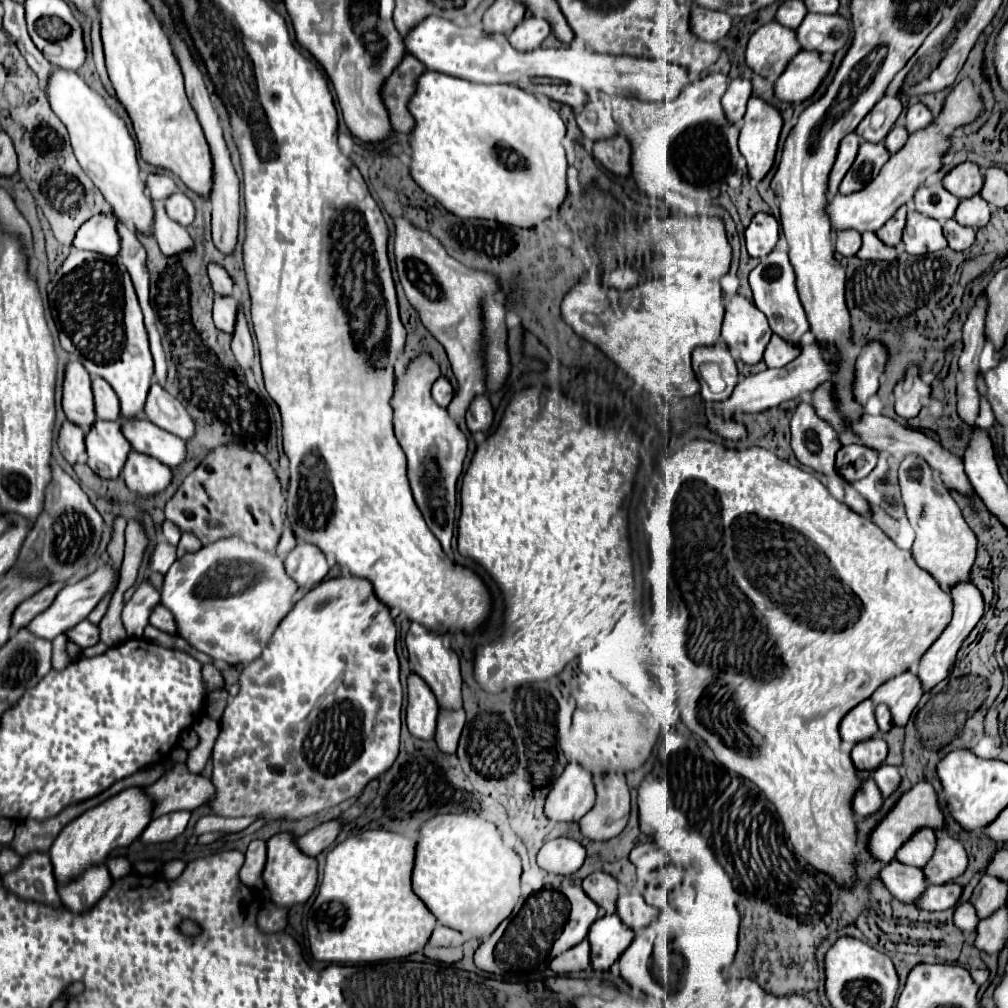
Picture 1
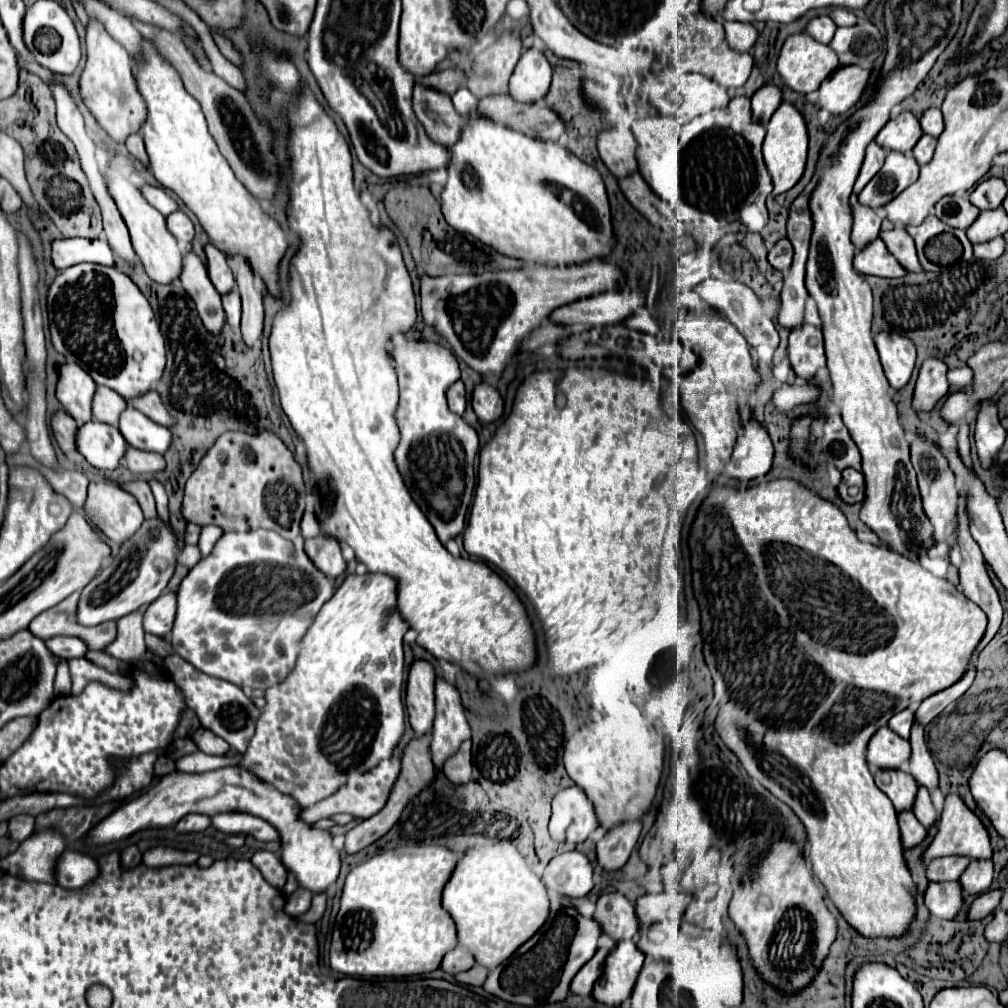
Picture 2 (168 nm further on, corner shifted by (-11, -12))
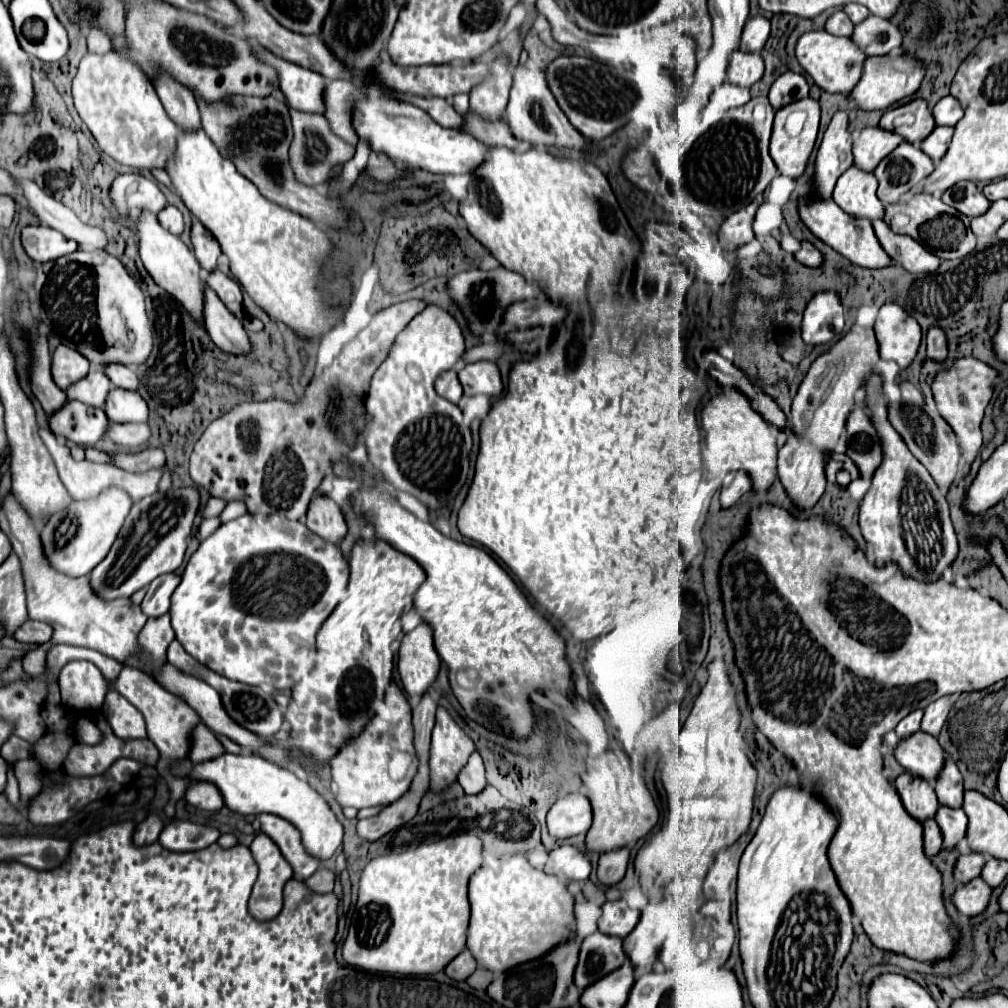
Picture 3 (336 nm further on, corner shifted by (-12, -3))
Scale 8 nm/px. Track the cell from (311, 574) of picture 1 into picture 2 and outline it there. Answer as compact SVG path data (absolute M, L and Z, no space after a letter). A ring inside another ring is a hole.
M317 536L305 540L305 552L315 562L315 566L327 574L331 580L335 580L339 574L345 572L345 560L341 556L341 548L337 540L331 540L329 536Z

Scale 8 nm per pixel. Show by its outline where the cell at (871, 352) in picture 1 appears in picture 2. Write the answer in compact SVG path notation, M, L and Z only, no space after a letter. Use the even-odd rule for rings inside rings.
M879 332L875 334L875 346L891 388L903 388L915 366L917 352L913 340L907 340L907 336L895 336L895 332Z

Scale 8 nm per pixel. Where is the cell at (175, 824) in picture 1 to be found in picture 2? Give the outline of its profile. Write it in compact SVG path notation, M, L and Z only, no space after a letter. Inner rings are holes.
M191 814L183 816L183 820L177 822L177 832L201 832L211 824L211 816L205 814Z

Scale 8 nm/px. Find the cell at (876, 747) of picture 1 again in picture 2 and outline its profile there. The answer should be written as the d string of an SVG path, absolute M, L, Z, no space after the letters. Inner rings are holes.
M881 770L881 774L875 778L879 790L893 800L897 812L911 810L911 800L915 800L915 792L919 788L911 774L903 770Z

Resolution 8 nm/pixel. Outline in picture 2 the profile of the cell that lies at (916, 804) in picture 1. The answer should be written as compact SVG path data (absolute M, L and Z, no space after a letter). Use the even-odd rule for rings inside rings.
M959 794L947 796L945 808L941 812L941 820L937 824L937 836L935 842L929 846L929 850L925 852L925 862L931 862L933 858L941 858L941 856L969 856L973 860L981 860L981 858L991 860L993 856L989 830L981 822L981 818L965 806Z

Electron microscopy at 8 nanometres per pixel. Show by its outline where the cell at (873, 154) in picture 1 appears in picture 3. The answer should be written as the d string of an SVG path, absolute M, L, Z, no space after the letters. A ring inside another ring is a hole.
M902 141L880 165L874 175L878 179L878 197L884 203L896 203L900 195L912 189L918 181L928 177L934 169L930 157L908 141Z

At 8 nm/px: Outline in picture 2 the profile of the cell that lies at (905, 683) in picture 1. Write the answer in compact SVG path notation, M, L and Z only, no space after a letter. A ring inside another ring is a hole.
M913 724L909 740L911 740L911 748L913 748L913 756L909 762L911 776L917 780L919 786L925 786L929 792L939 790L939 772L937 772L937 766L935 766L935 760L933 760L929 748L927 748L923 728L919 724Z

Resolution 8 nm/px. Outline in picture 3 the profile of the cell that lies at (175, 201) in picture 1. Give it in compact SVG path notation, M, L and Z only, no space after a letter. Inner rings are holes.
M172 205L164 207L164 209L158 213L158 219L160 219L160 225L162 225L164 229L168 229L170 233L174 233L174 235L180 235L180 233L184 231L184 217L182 217L180 209L176 209L176 207L172 207Z

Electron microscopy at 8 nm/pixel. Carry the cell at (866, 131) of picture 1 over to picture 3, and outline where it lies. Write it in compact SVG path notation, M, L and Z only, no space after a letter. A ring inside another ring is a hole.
M912 99L906 105L888 109L880 119L880 127L892 133L898 133L902 139L910 143L920 143L930 135L936 123L932 119L930 109L926 107L926 101Z

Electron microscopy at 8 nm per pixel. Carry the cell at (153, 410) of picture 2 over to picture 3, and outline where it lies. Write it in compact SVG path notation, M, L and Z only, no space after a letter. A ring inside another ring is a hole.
M108 367L106 375L112 379L114 387L128 389L128 391L138 391L140 387L140 379L130 367Z

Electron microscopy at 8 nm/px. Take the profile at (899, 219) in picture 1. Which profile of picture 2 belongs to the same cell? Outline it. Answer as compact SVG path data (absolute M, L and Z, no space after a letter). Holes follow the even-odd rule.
M893 228L893 230L883 230L879 232L879 238L885 242L885 246L889 248L889 252L897 258L897 262L907 270L907 272L921 272L921 264L917 260L917 252L915 252L915 244L911 240L911 236L907 236L907 232L903 232L903 228Z

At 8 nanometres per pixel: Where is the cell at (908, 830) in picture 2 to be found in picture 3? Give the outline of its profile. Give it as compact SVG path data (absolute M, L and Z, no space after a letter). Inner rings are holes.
M924 819L922 827L924 827L924 851L928 857L932 857L942 849L942 835L934 819Z

